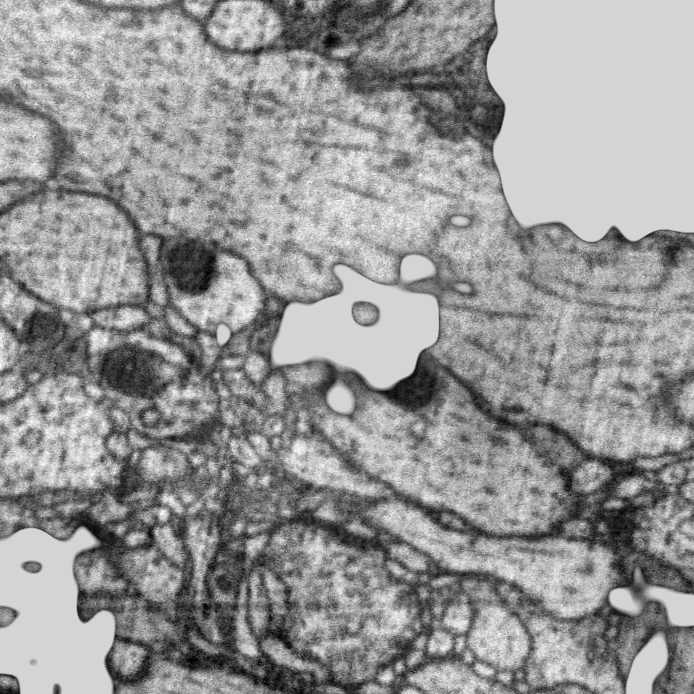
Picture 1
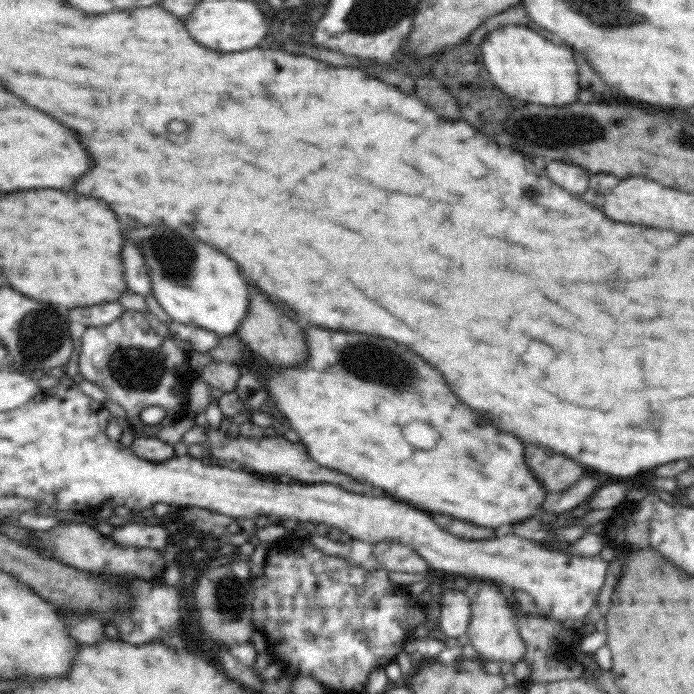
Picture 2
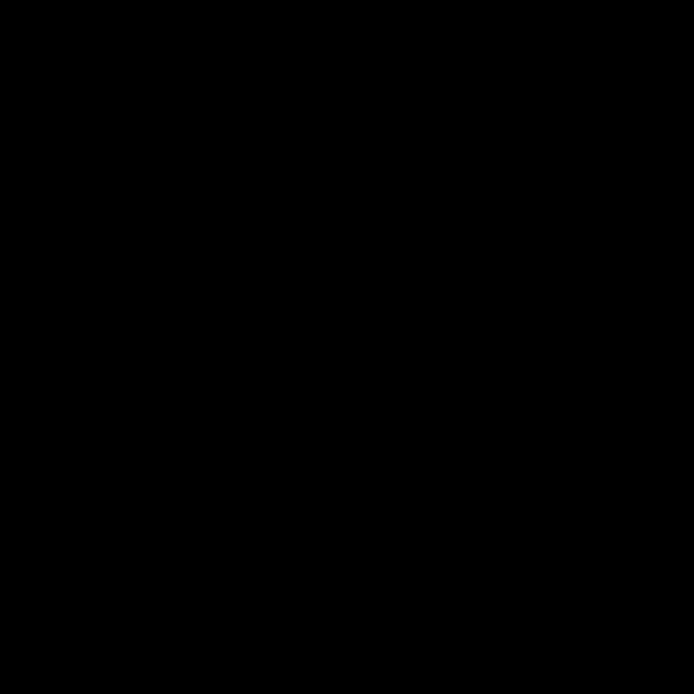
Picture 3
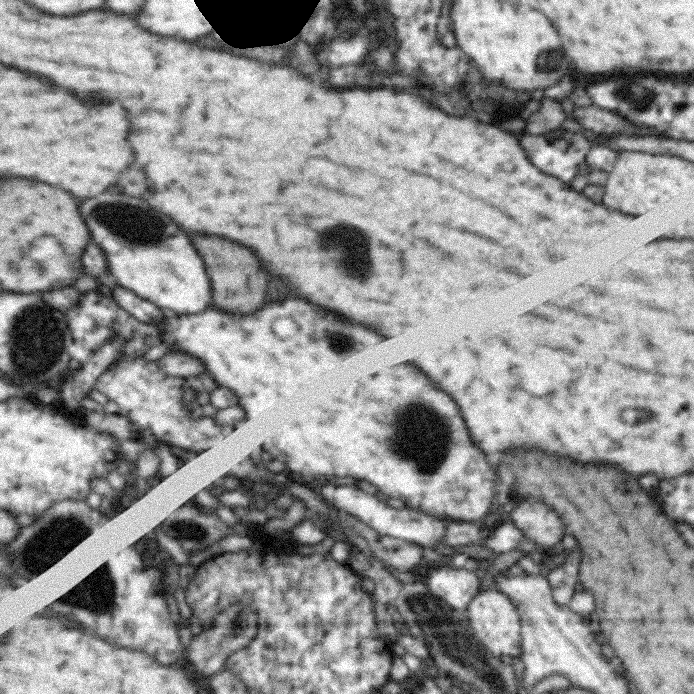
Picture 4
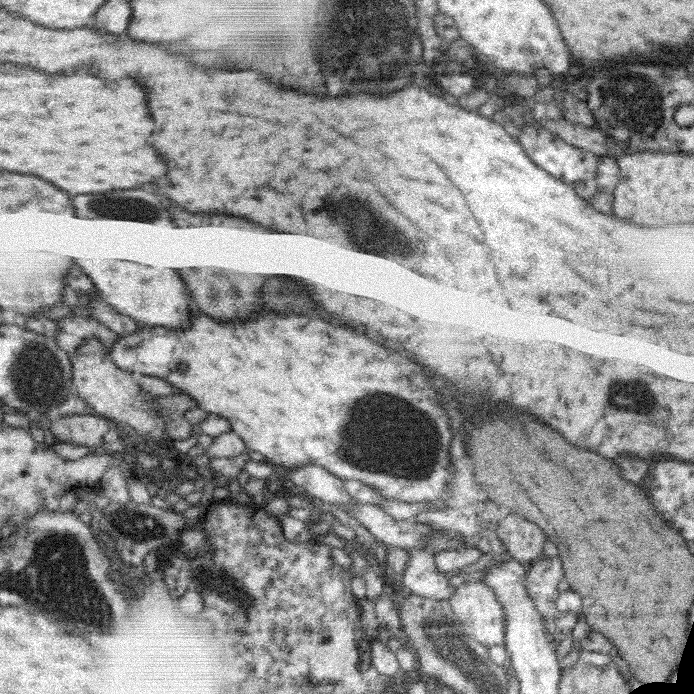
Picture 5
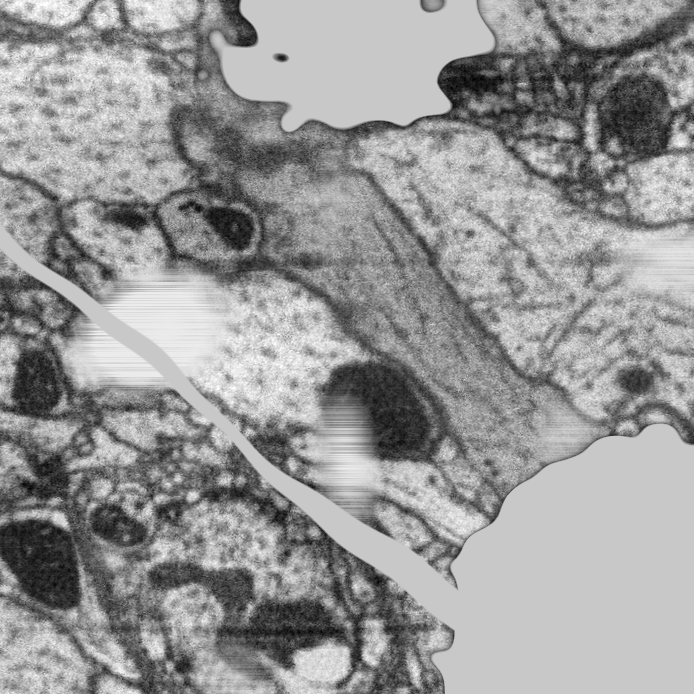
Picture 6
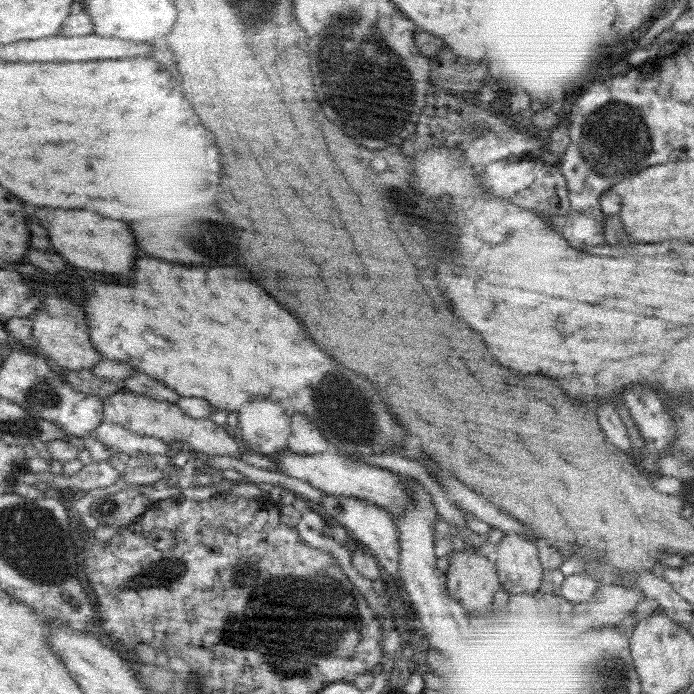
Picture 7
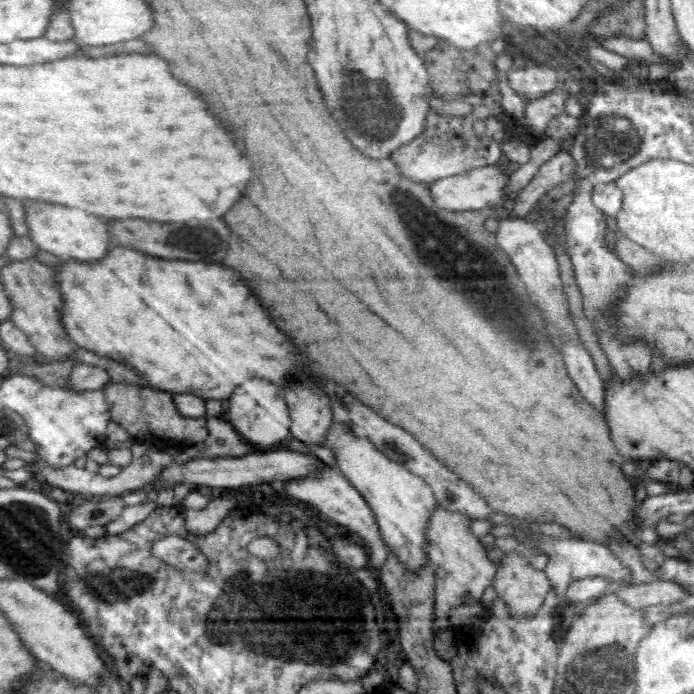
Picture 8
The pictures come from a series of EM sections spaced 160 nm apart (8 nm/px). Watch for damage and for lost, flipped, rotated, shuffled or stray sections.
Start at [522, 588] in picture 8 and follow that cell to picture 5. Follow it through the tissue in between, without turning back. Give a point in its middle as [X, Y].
[523, 541]

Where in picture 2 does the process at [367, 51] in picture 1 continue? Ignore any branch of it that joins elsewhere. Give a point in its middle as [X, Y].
[462, 1]

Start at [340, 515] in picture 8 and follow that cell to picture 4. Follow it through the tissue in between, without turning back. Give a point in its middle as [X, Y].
[456, 587]

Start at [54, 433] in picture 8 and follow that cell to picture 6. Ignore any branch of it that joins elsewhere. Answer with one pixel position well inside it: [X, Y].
[23, 373]

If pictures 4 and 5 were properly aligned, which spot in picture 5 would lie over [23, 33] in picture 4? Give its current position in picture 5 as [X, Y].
[31, 41]

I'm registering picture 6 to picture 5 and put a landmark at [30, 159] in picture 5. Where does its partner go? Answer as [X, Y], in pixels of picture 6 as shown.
[35, 162]

